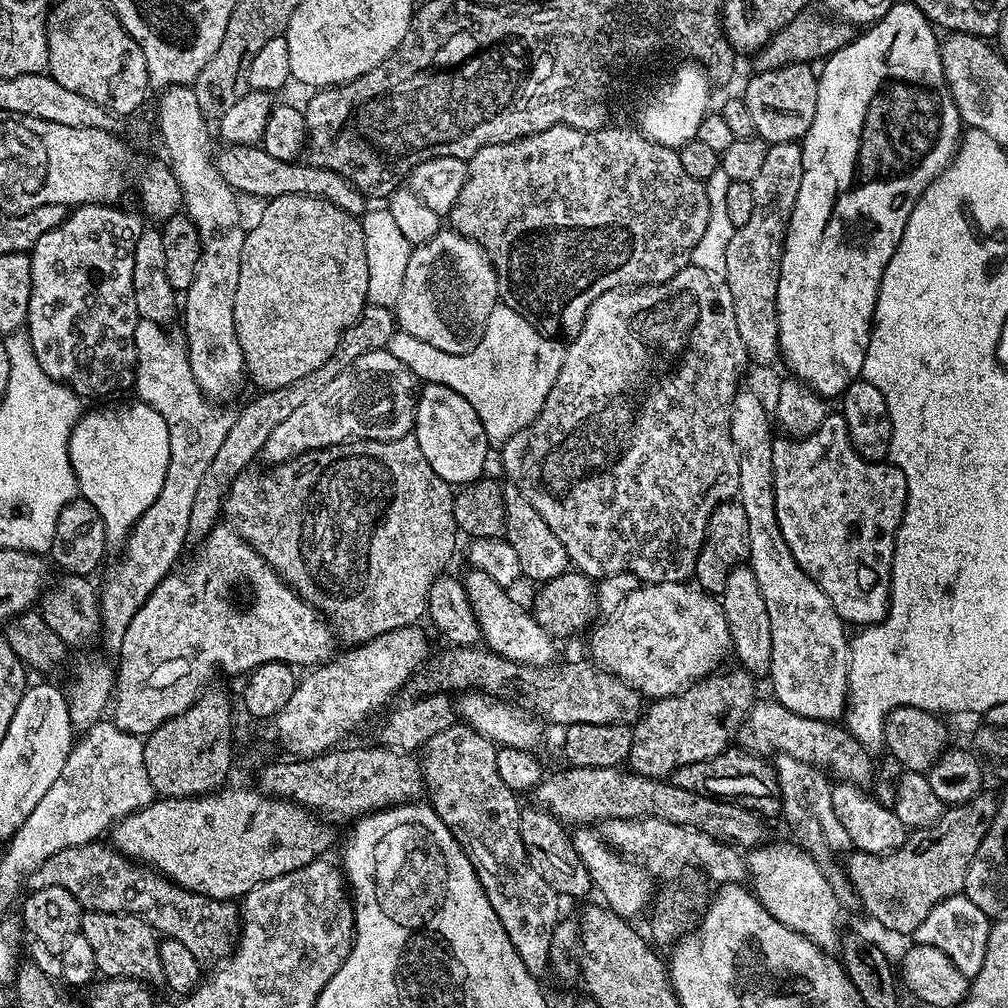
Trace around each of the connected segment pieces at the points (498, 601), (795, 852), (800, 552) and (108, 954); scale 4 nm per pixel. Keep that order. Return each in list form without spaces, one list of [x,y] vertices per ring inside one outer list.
[[[475,570],[469,573],[469,576],[463,577],[464,589],[470,598],[474,618],[478,618],[480,634],[487,651],[497,652],[502,658],[516,664],[529,664],[532,668],[549,667],[556,656],[557,641],[553,636],[538,626],[535,615],[529,609],[527,612],[518,601],[511,600],[506,589],[498,586],[494,578],[486,578],[486,574]]]
[[[765,842],[746,856],[750,886],[761,906],[778,922],[810,938],[820,948],[832,950],[842,939],[840,912],[842,906],[828,881],[828,873],[799,844],[771,844]]]
[[[830,414],[818,430],[809,436],[799,438],[776,438],[773,439],[774,458],[772,459],[772,473],[774,474],[774,506],[778,514],[778,526],[782,530],[782,538],[786,538],[786,546],[790,546],[790,554],[806,570],[806,574],[830,598],[834,610],[840,619],[849,625],[867,626],[869,624],[881,624],[888,616],[888,599],[892,593],[892,555],[896,549],[896,532],[900,529],[900,523],[904,517],[904,507],[908,504],[908,487],[902,470],[898,470],[891,462],[873,462],[863,460],[854,450],[850,442],[848,427],[843,415]]]
[[[85,911],[80,918],[79,935],[86,937],[90,947],[94,949],[94,962],[97,973],[104,978],[131,978],[147,981],[148,976],[162,977],[160,965],[160,940],[157,933],[146,921],[137,916],[131,916],[128,912],[90,912]]]

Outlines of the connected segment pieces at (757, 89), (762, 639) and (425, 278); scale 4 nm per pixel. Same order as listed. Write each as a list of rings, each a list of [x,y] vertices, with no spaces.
[[[791,64],[778,70],[756,72],[753,77],[745,86],[742,99],[746,110],[750,110],[750,122],[754,122],[756,136],[767,145],[803,141],[814,122],[814,110],[818,106],[818,76],[813,65]]]
[[[741,566],[729,572],[719,602],[724,607],[726,622],[730,626],[732,652],[740,659],[737,660],[739,667],[757,678],[767,677],[772,670],[774,638],[770,638],[770,614],[766,614],[766,598],[762,598],[758,578],[754,578],[751,568]]]
[[[441,230],[434,238],[430,238],[430,242],[417,244],[412,249],[410,262],[406,262],[406,278],[402,278],[402,294],[398,294],[398,302],[394,309],[395,323],[398,325],[399,331],[414,334],[414,338],[422,338],[422,342],[430,342],[430,346],[434,346],[434,350],[446,350],[446,354],[466,354],[470,350],[474,350],[474,346],[478,346],[478,342],[486,330],[486,322],[490,322],[490,314],[496,309],[499,299],[498,278],[492,269],[490,258],[482,250],[482,246],[478,246],[478,242],[465,236],[459,236],[458,233],[451,230]]]

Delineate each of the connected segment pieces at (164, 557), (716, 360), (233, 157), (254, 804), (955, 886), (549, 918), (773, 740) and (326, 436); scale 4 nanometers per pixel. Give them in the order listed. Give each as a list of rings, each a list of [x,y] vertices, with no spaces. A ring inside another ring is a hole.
[[[149,320],[136,321],[134,330],[134,350],[136,351],[136,370],[134,373],[135,395],[143,404],[149,404],[162,418],[166,418],[166,426],[172,435],[170,446],[170,466],[166,470],[166,478],[162,482],[162,490],[158,498],[144,511],[142,518],[132,527],[132,533],[123,545],[124,557],[120,565],[104,580],[104,585],[99,585],[98,597],[100,599],[100,623],[103,628],[102,640],[112,647],[119,649],[122,638],[126,634],[126,626],[130,626],[130,618],[138,614],[138,610],[150,598],[150,594],[173,571],[176,559],[180,556],[180,547],[188,540],[188,527],[190,526],[190,512],[193,509],[194,494],[197,493],[201,479],[210,466],[214,456],[218,452],[227,431],[230,430],[233,417],[223,412],[219,403],[213,402],[204,396],[198,388],[194,376],[191,374],[191,366],[188,361],[188,349],[185,341],[178,335],[171,336],[169,329],[162,324],[155,324]]]
[[[689,266],[678,270],[674,278],[661,284],[607,292],[595,300],[586,314],[578,338],[565,347],[562,370],[542,406],[539,418],[530,422],[530,426],[518,430],[518,434],[511,436],[502,446],[507,479],[518,486],[520,495],[527,498],[538,514],[542,514],[542,522],[546,522],[546,526],[554,530],[558,542],[566,546],[566,554],[575,571],[585,572],[593,578],[629,572],[645,584],[678,584],[695,573],[698,554],[708,537],[708,523],[713,510],[738,493],[738,454],[730,434],[730,414],[741,387],[740,375],[749,364],[748,351],[746,346],[742,346],[742,334],[738,334],[738,321],[734,318],[734,298],[730,298],[730,286],[724,276],[715,276]]]
[[[233,144],[221,147],[220,156],[215,157],[216,168],[221,172],[222,178],[226,180],[237,193],[245,192],[248,196],[313,196],[322,198],[338,210],[357,218],[364,215],[366,211],[366,198],[357,190],[342,174],[338,174],[329,168],[320,168],[311,162],[303,162],[299,159],[283,160],[273,158],[266,154],[263,146],[245,146]]]
[[[221,787],[202,796],[156,798],[144,808],[116,821],[111,829],[111,847],[133,862],[139,862],[168,877],[175,884],[212,900],[239,901],[262,882],[270,882],[290,870],[298,870],[310,861],[323,857],[336,840],[331,823],[317,818],[291,800],[269,796],[252,788]]]
[[[982,790],[977,796],[970,798],[970,802],[949,807],[938,822],[909,831],[908,841],[897,852],[883,852],[879,856],[859,850],[853,851],[847,857],[849,860],[846,875],[853,890],[858,894],[863,911],[868,911],[888,932],[914,934],[918,926],[922,926],[926,914],[930,914],[930,910],[934,910],[938,902],[963,893],[970,862],[974,862],[974,854],[978,854],[978,846],[982,838],[986,838],[986,830],[990,830],[990,822],[994,822],[997,803],[995,795],[992,797],[988,790]]]
[[[453,723],[452,727],[434,734],[434,738],[430,738],[430,742],[424,745],[424,780],[429,795],[432,794],[432,809],[436,811],[438,818],[442,818],[442,822],[446,822],[450,834],[454,834],[456,841],[464,847],[464,853],[476,865],[476,879],[484,887],[490,906],[494,906],[494,914],[498,914],[498,922],[502,922],[510,942],[514,942],[518,958],[522,958],[528,973],[537,978],[544,978],[550,972],[550,940],[554,938],[554,926],[562,918],[562,900],[528,860],[526,846],[522,846],[522,834],[518,834],[518,818],[522,804],[521,801],[516,801],[519,800],[517,793],[513,792],[510,786],[506,786],[506,782],[502,782],[502,777],[498,775],[496,750],[497,745],[468,727],[467,723]]]
[[[774,698],[761,699],[753,704],[751,710],[748,711],[748,717],[740,723],[740,729],[736,732],[735,739],[747,751],[753,754],[768,754],[764,752],[772,752],[771,754],[779,754],[789,756],[790,758],[798,758],[798,762],[806,762],[814,764],[817,768],[825,773],[831,774],[837,781],[845,784],[859,784],[868,786],[872,780],[872,756],[873,753],[869,749],[863,748],[857,740],[853,740],[851,736],[843,731],[836,732],[837,725],[827,720],[811,720],[802,714],[794,714],[794,710],[786,710],[786,706],[782,706]]]
[[[387,347],[374,349],[362,354],[357,360],[350,366],[347,366],[346,370],[342,371],[342,374],[338,375],[338,378],[334,378],[332,382],[327,383],[326,386],[319,390],[318,394],[313,394],[302,406],[299,406],[298,410],[292,413],[290,418],[283,419],[278,426],[275,426],[273,433],[266,439],[264,449],[262,451],[263,459],[268,459],[269,465],[285,464],[287,460],[292,460],[296,456],[300,456],[304,452],[313,452],[316,448],[328,448],[331,444],[347,444],[353,440],[401,440],[403,436],[409,435],[415,429],[415,412],[416,401],[418,397],[418,381],[416,376],[410,371],[402,362],[398,362],[398,358],[394,358],[394,354],[388,352]]]

